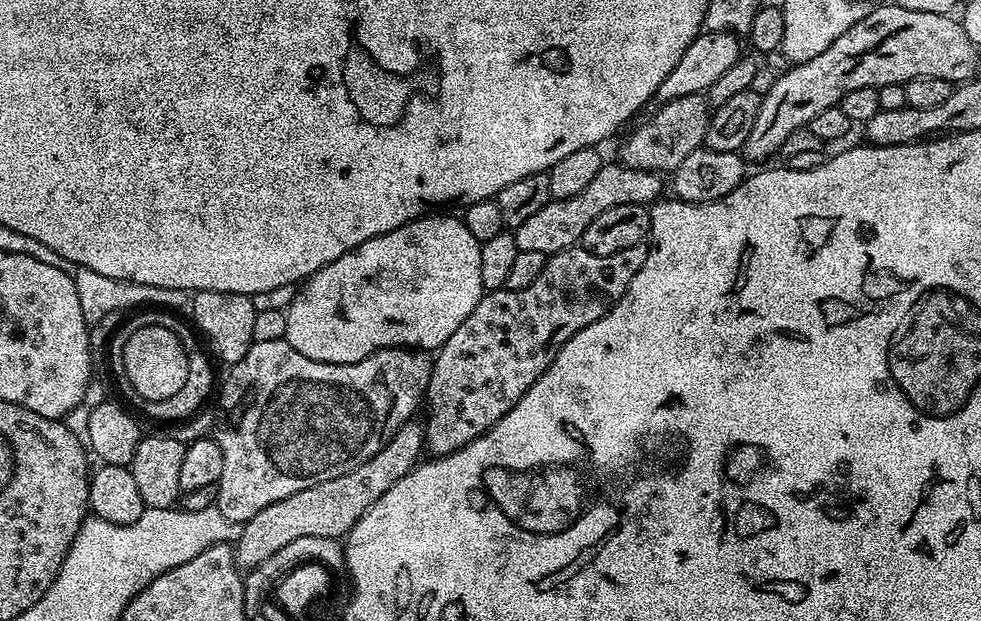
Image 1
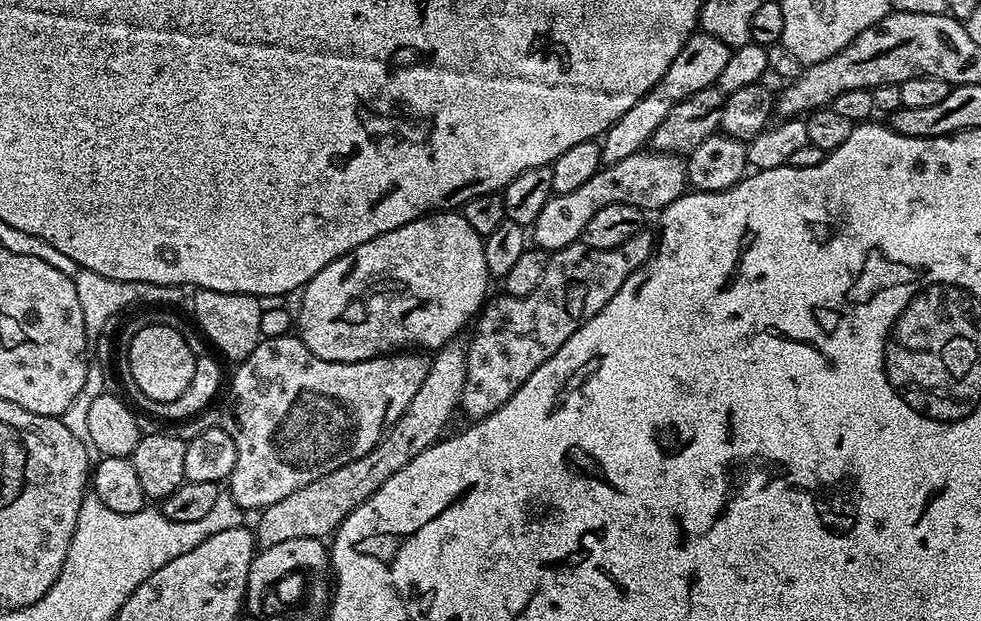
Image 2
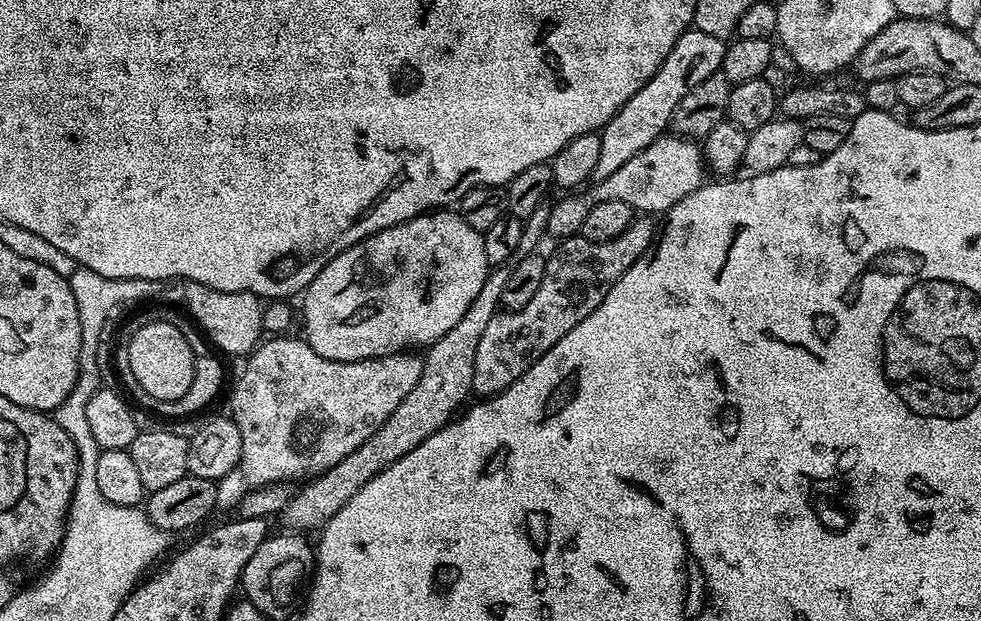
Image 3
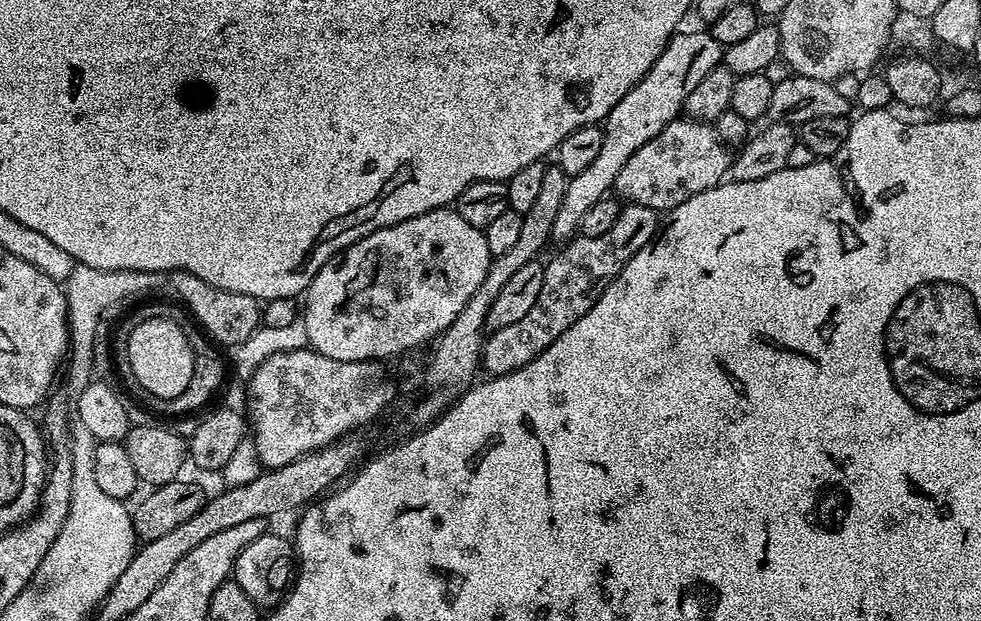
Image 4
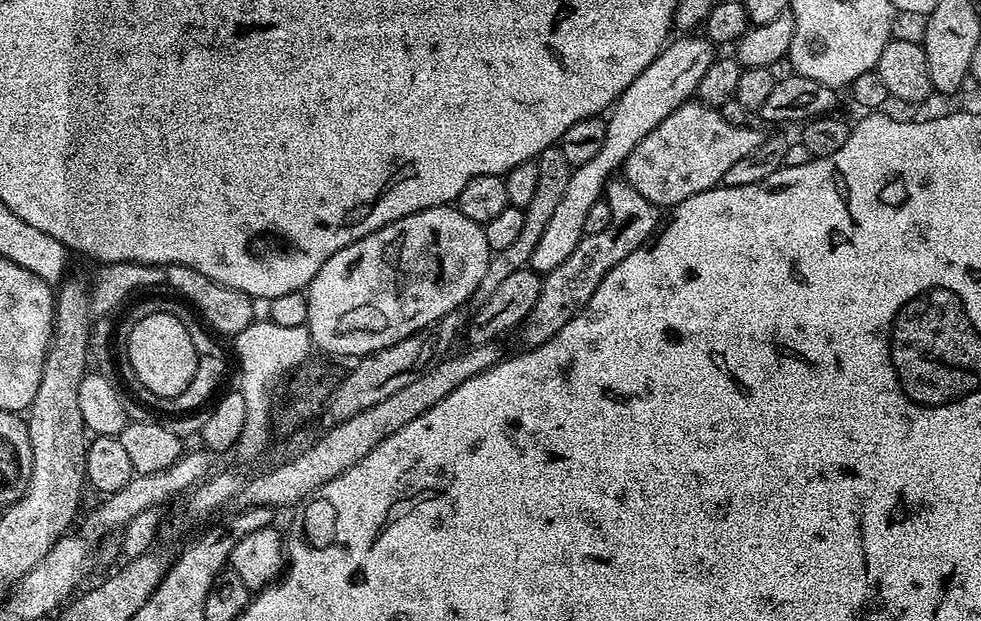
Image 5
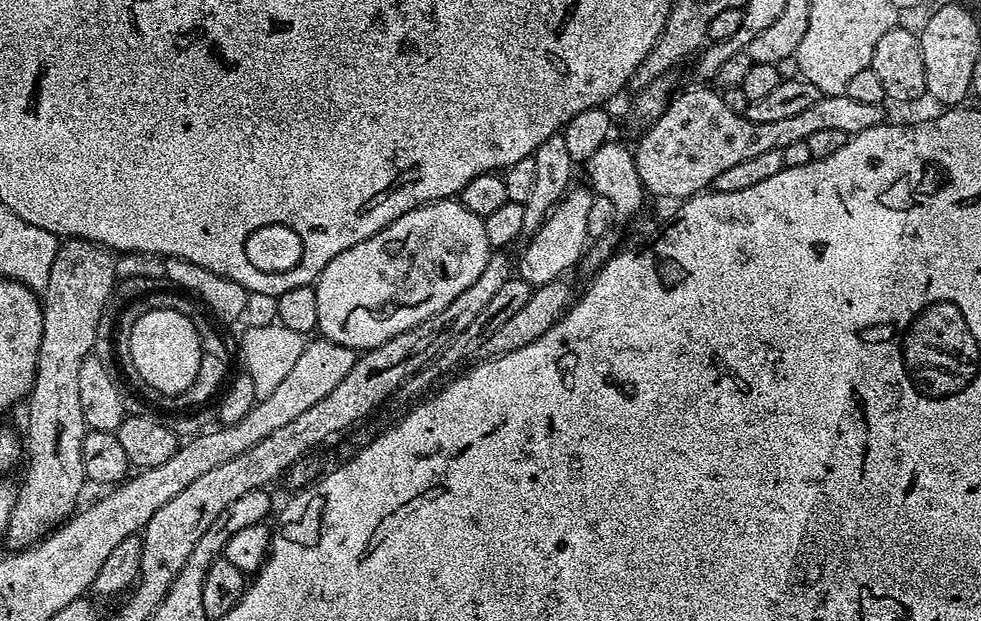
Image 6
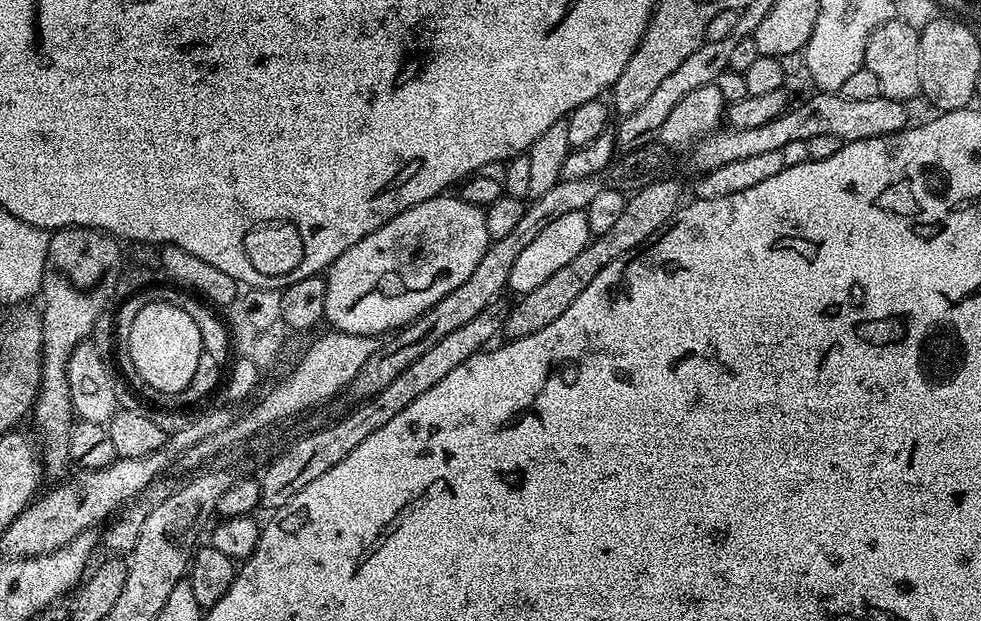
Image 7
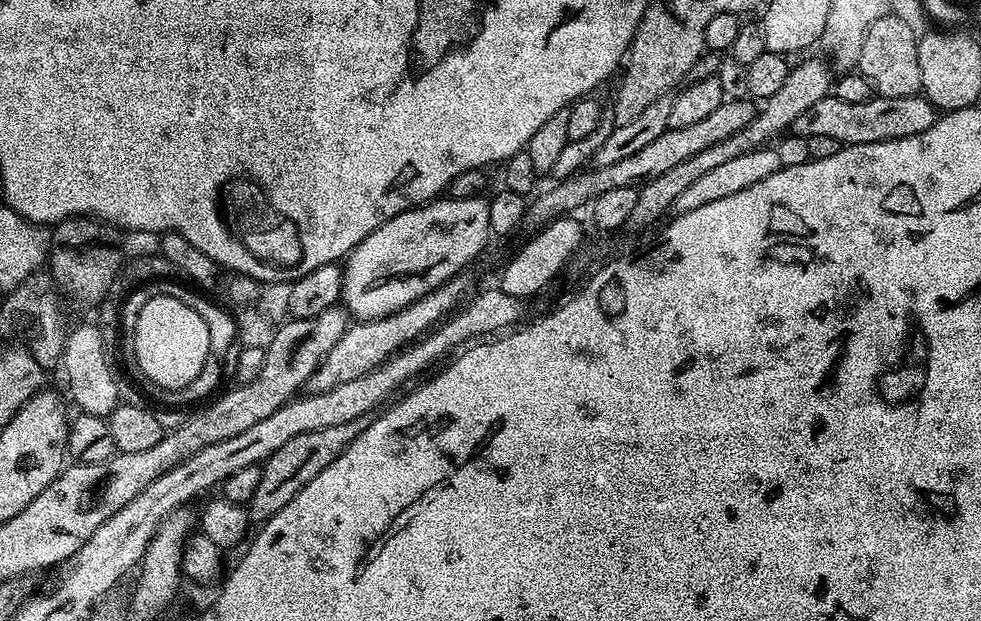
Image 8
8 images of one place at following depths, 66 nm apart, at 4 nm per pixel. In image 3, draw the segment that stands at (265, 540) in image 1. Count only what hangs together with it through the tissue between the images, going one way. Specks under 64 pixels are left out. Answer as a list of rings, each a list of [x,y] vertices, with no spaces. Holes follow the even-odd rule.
[[[496,266],[489,271],[486,282],[482,282],[482,290],[478,290],[474,302],[470,302],[470,310],[466,310],[466,314],[458,318],[458,323],[450,326],[450,330],[446,330],[446,334],[442,334],[442,338],[438,338],[427,349],[418,386],[414,386],[414,390],[410,390],[410,394],[402,398],[398,410],[394,410],[394,414],[390,414],[390,418],[386,418],[379,430],[366,442],[362,442],[362,446],[358,446],[354,454],[342,458],[342,462],[305,483],[308,485],[297,496],[295,493],[284,507],[283,519],[288,519],[300,528],[323,528],[324,523],[338,514],[338,510],[342,510],[342,506],[346,506],[346,502],[350,502],[350,498],[354,498],[354,494],[358,494],[358,490],[362,490],[362,486],[366,486],[372,476],[386,470],[386,466],[390,466],[398,458],[410,454],[414,446],[422,446],[422,442],[426,442],[430,434],[437,432],[457,415],[456,407],[472,392],[474,354],[478,354],[478,342],[482,339],[490,318],[501,307],[502,290],[508,279],[508,266]]]

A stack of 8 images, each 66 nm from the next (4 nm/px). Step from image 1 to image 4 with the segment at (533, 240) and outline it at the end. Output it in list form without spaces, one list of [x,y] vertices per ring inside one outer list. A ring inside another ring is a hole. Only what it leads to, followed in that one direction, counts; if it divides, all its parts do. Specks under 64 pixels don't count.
[[[691,118],[671,120],[662,130],[662,134],[654,134],[646,146],[634,150],[630,154],[630,162],[618,170],[615,195],[621,201],[638,206],[650,206],[658,214],[667,214],[674,206],[686,202],[686,198],[694,198],[694,194],[702,194],[702,190],[710,190],[718,186],[729,175],[733,153],[729,145],[720,139],[718,132],[711,123]]]

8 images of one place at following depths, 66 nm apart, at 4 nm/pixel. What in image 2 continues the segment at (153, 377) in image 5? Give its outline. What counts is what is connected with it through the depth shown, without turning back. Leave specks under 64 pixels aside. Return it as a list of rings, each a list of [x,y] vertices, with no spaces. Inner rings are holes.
[[[154,324],[143,327],[126,347],[128,364],[126,370],[134,374],[134,383],[138,390],[146,394],[146,398],[154,398],[154,402],[174,402],[178,394],[186,390],[193,377],[197,353],[188,345],[189,337],[170,326]]]

